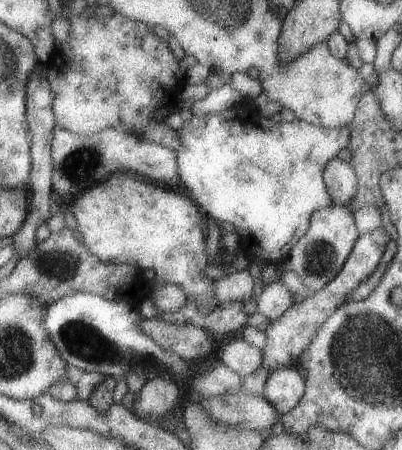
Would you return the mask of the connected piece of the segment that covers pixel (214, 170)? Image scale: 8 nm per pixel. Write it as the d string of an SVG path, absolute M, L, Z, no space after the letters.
M237 104L201 116L192 114L176 134L181 140L176 173L183 189L207 219L238 234L239 246L247 254L256 256L261 263L274 265L285 260L288 250L303 236L310 214L332 203L322 181L322 170L329 158L346 147L348 139L346 126L322 127L295 118L276 122Z

